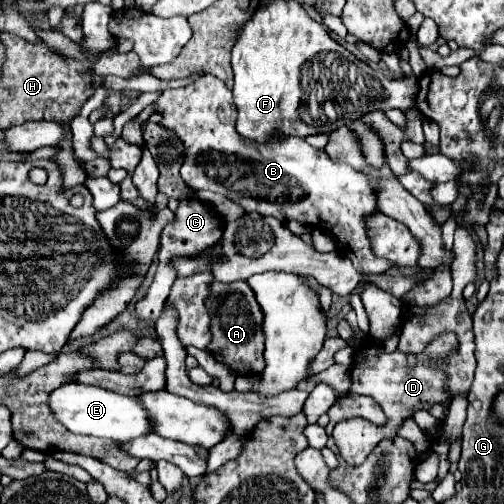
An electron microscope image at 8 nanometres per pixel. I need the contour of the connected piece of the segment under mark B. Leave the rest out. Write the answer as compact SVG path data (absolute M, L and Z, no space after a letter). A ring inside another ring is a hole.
M203 75L187 89L169 89L155 101L163 113L161 125L173 129L185 143L183 181L195 189L209 189L239 203L245 213L257 211L283 223L295 219L309 227L327 231L339 243L339 251L349 257L357 271L387 273L395 269L391 261L375 257L367 237L367 217L375 215L377 195L369 177L347 163L335 163L323 149L311 147L301 137L275 137L261 145L235 131L237 109L231 91L223 81Z

